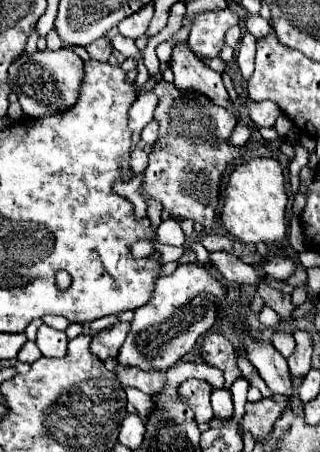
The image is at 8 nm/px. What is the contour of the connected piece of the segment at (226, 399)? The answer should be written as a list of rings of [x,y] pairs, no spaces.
[[[221,390],[221,410],[215,410],[217,418],[231,418],[233,416],[233,400],[229,390]]]

